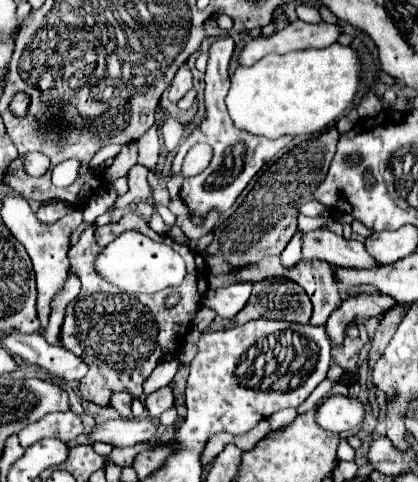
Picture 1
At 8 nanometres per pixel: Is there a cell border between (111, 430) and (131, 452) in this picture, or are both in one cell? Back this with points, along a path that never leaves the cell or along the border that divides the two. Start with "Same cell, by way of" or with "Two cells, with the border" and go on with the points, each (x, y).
Two cells, with the border (114, 448), (128, 448), (133, 447), (134, 445), (139, 445), (140, 443), (156, 441)

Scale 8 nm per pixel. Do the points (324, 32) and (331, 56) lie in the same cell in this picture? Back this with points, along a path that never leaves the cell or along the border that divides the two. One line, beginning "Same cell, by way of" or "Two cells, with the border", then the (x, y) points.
Two cells, with the border (251, 66), (269, 54), (285, 55), (292, 51), (304, 49), (325, 49), (337, 43)

